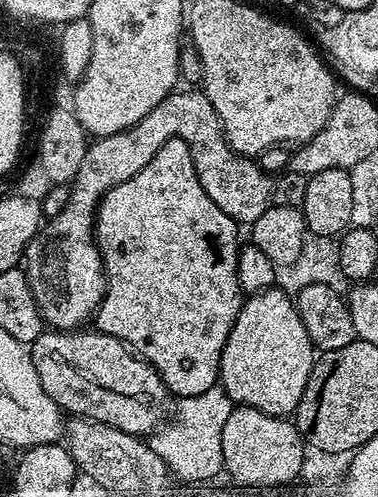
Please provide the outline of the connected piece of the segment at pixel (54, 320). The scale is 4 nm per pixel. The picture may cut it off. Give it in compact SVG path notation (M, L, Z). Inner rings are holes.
M180 88L175 92L170 93L164 97L162 104L158 104L158 108L150 108L150 112L146 112L146 116L142 116L142 120L138 120L138 124L134 124L130 128L126 128L122 132L114 132L110 136L105 138L98 138L89 141L86 148L86 156L82 156L82 168L78 168L76 177L71 183L68 192L68 202L65 204L64 209L59 214L51 215L41 225L39 232L37 232L35 238L31 238L28 242L28 246L22 255L22 269L24 274L30 280L30 292L34 292L34 300L38 304L40 314L44 318L45 323L49 327L55 328L57 331L79 331L84 321L91 319L99 310L102 300L104 299L104 287L106 285L106 279L104 277L104 262L100 259L100 248L96 244L96 232L94 229L94 215L100 208L100 201L103 200L105 194L112 189L113 186L122 184L126 180L130 180L130 176L138 176L138 172L142 172L142 168L146 168L146 164L150 164L152 157L159 152L162 148L162 144L166 144L168 138L181 138L184 142L188 143L190 148L190 156L194 160L194 168L198 172L198 176L203 181L206 192L210 196L210 200L214 200L214 204L218 204L218 208L222 208L222 212L226 212L226 216L230 216L238 224L251 224L254 220L258 220L258 216L262 216L262 212L266 212L266 208L272 205L272 184L274 181L273 175L267 170L263 170L260 167L259 161L253 160L247 154L239 154L237 150L233 150L232 146L228 143L228 138L224 134L222 124L218 120L218 112L214 112L214 104L210 104L210 100L204 95L203 89L200 88Z

